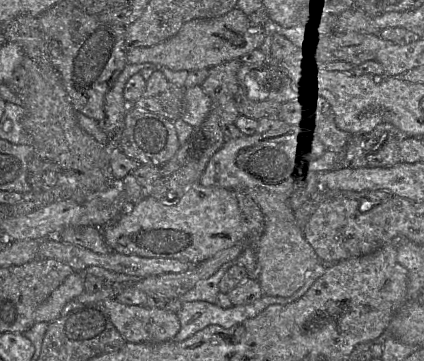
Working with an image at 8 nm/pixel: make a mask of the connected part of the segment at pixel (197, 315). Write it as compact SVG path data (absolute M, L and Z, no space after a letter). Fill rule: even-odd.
M337 262L318 263L307 277L304 285L289 297L272 296L264 294L260 299L256 300L251 304L239 306L233 305L229 308L221 308L217 306L215 303L209 303L206 301L183 302L181 310L178 313L176 313L181 323L181 329L174 337L174 340L177 342L184 341L209 325L220 325L224 328L231 328L242 323L246 319L254 318L269 305L292 303L298 298L300 298L303 294L305 294L306 291L315 283L315 281L326 272L326 269L335 263Z

